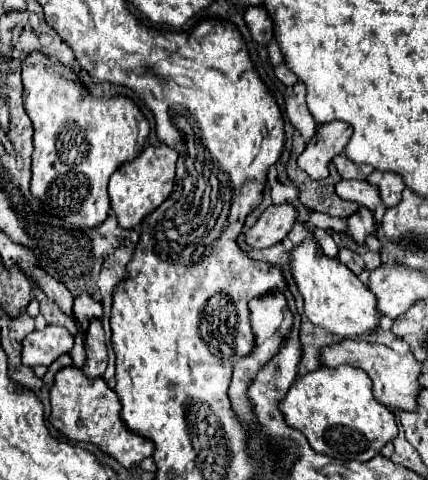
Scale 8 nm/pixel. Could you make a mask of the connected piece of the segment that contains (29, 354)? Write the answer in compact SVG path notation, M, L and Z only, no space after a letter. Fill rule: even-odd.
M46 325L42 331L32 331L24 339L22 349L22 363L28 367L36 365L50 365L60 355L70 353L74 345L74 337L68 333L68 329L58 325Z

